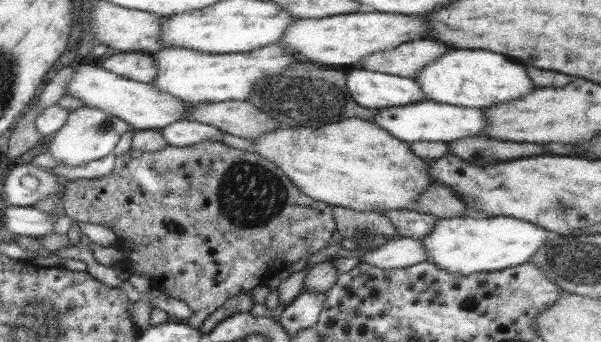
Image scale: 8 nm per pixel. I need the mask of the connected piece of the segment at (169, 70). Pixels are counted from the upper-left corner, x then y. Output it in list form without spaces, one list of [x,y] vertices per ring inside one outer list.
[[[279,42],[239,54],[207,54],[183,47],[166,46],[151,56],[157,67],[157,76],[151,84],[163,94],[171,94],[173,98],[179,98],[181,102],[190,105],[246,101],[255,90],[258,80],[281,74],[289,64],[293,66],[303,61],[297,53],[289,54],[290,50]]]

